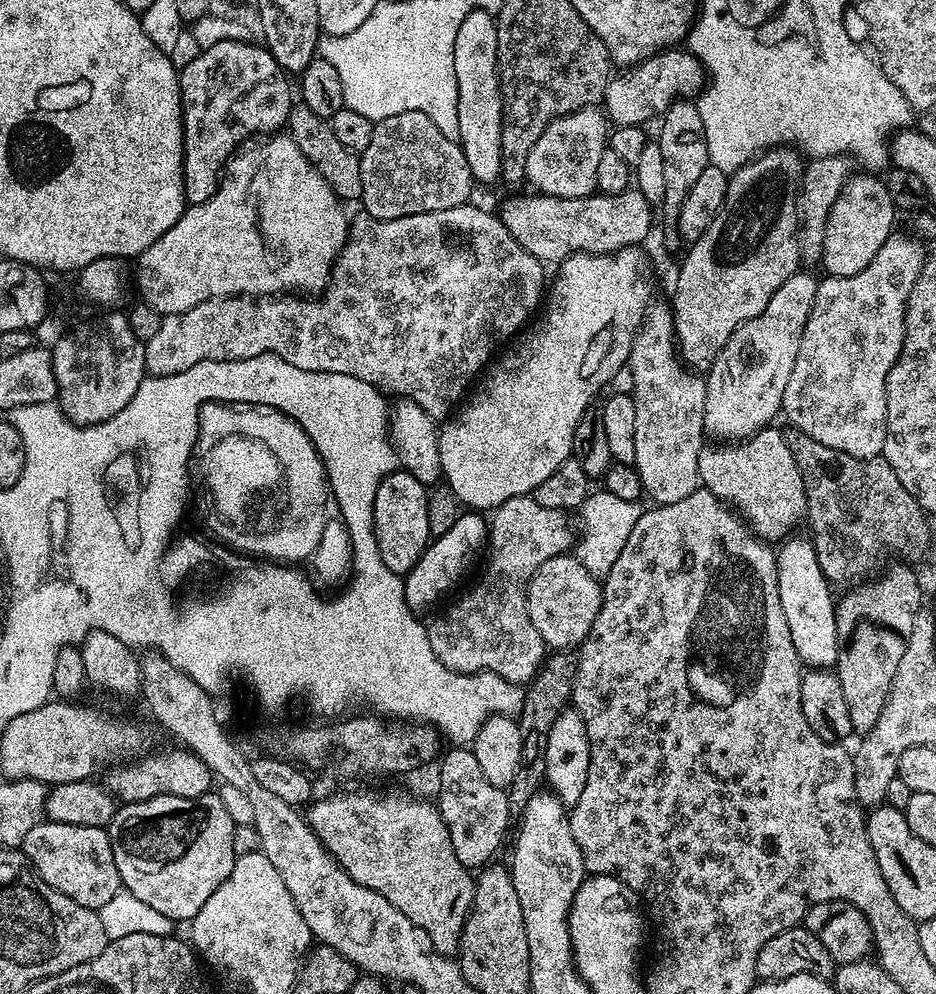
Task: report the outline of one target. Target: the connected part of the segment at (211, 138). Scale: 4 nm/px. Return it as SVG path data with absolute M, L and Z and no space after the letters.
M247 39L238 41L226 40L218 42L217 45L210 46L203 50L197 51L197 56L189 62L185 68L179 69L180 74L180 109L182 110L182 126L184 127L184 199L189 205L201 204L206 202L216 192L216 185L220 182L220 177L224 171L224 165L232 157L232 153L240 147L241 144L259 137L261 134L276 134L281 131L288 123L288 115L294 103L294 88L288 85L290 80L289 73L278 66L278 62L269 54L267 48L259 43L248 44Z

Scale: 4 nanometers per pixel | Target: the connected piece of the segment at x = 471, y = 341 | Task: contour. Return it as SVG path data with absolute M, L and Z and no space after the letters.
M469 202L462 206L454 206L450 210L410 214L406 218L393 220L376 220L363 210L357 211L357 216L353 215L350 220L348 241L344 244L339 258L332 265L332 275L329 276L328 287L323 292L315 298L301 298L296 294L277 294L271 298L223 296L221 300L207 300L185 312L164 316L158 326L158 334L154 334L154 338L150 338L145 343L145 373L148 376L169 376L178 374L182 370L190 370L190 366L198 366L198 362L245 360L254 358L258 354L273 352L275 356L281 356L286 362L290 362L290 366L298 366L298 370L350 374L362 382L373 384L385 393L393 392L393 397L413 400L415 404L422 406L422 410L426 410L426 414L430 414L433 420L443 421L457 407L456 399L464 391L467 393L473 381L485 371L486 365L497 355L501 345L511 341L533 319L532 311L536 307L536 311L541 307L542 297L546 292L545 265L541 260L534 258L534 254L530 254L514 239L495 211L487 212L486 209L475 208L474 205L475 203Z

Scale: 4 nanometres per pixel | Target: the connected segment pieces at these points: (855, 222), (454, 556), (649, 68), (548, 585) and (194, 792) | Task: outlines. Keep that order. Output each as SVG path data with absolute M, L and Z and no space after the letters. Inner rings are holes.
M853 174L844 183L844 191L834 202L826 222L826 234L822 246L822 268L829 276L858 274L870 266L870 258L882 250L882 242L892 235L898 209L892 204L885 181L876 174Z
M476 510L461 511L458 522L454 522L446 534L435 537L422 558L418 558L418 562L414 562L414 566L403 577L406 606L413 614L421 614L427 608L434 607L467 574L476 555L485 551L489 521L480 516L483 515Z
M680 50L657 52L655 56L641 60L639 64L627 70L617 71L609 79L602 104L606 109L607 119L613 125L647 125L647 120L655 112L656 115L662 114L677 97L692 98L703 89L706 83L703 64L687 50L676 51Z
M572 554L546 558L528 579L526 606L530 622L534 622L534 630L538 630L545 645L552 650L579 649L590 634L590 626L594 624L603 601L601 581Z
M175 746L169 752L156 752L153 756L144 754L135 762L116 766L106 779L106 787L113 793L117 801L125 804L142 802L159 796L181 796L182 798L198 798L205 796L213 787L212 771L183 746Z

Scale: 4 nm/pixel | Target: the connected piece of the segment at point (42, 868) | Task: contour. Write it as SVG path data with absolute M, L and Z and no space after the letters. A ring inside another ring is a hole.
M37 822L34 830L26 834L22 851L29 864L36 869L54 890L66 894L78 906L99 909L122 891L114 850L107 831L94 826L66 826L51 822Z

